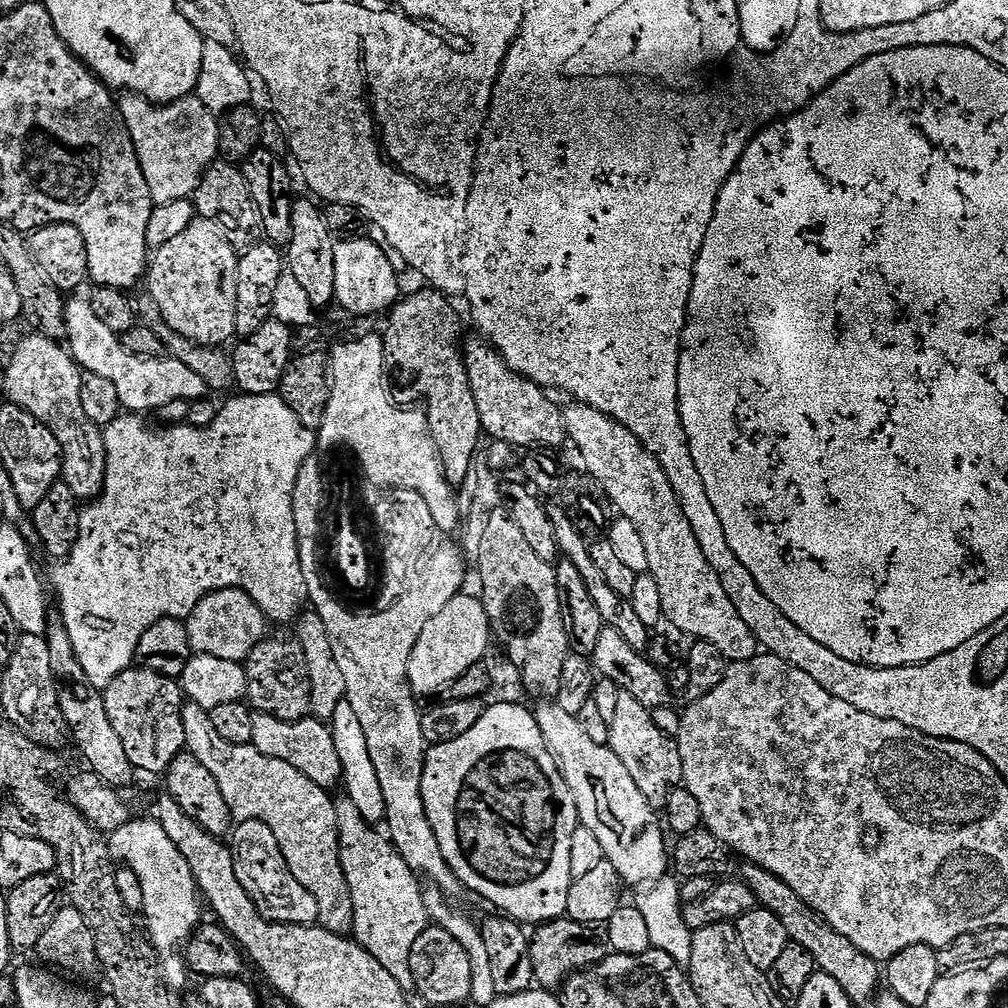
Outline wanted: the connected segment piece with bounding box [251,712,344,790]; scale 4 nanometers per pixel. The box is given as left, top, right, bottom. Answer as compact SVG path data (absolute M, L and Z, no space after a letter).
M256 712L252 717L252 743L262 755L284 759L311 782L321 784L325 790L332 790L343 781L342 764L339 762L337 747L334 746L331 727L325 721L315 718L303 720L279 720L265 712Z

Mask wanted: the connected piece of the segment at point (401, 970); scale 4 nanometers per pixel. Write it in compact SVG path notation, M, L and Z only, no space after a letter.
M341 795L341 800L337 799L335 806L340 831L340 861L342 870L346 874L346 882L350 886L350 898L354 898L354 922L351 935L357 944L370 954L374 954L374 958L378 958L378 962L382 962L382 966L386 966L390 974L394 974L398 986L402 986L405 994L415 993L414 974L410 974L410 950L414 950L414 942L418 942L418 934L422 934L430 927L430 917L424 901L425 889L420 888L421 877L412 871L412 867L404 861L402 854L398 854L391 839L383 831L377 830L363 820L348 795Z

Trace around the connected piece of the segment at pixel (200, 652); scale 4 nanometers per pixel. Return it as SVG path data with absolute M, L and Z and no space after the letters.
M223 588L212 592L187 617L190 646L198 656L213 656L243 662L248 655L265 639L264 632L270 627L270 621L262 609L256 605L254 598L242 588Z

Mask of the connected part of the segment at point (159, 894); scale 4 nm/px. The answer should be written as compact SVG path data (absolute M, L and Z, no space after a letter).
M155 818L129 820L126 826L111 833L110 847L113 857L123 862L130 870L134 870L134 874L138 874L138 882L142 882L144 899L142 916L143 919L148 919L147 935L152 938L168 936L168 948L172 952L166 950L160 952L160 968L164 971L164 983L172 990L186 987L190 969L188 961L180 951L182 945L192 937L193 932L202 923L200 917L202 897L200 889L196 887L196 879L190 866L186 866L186 858L182 858L178 846L170 842L170 834L162 830L159 820Z

